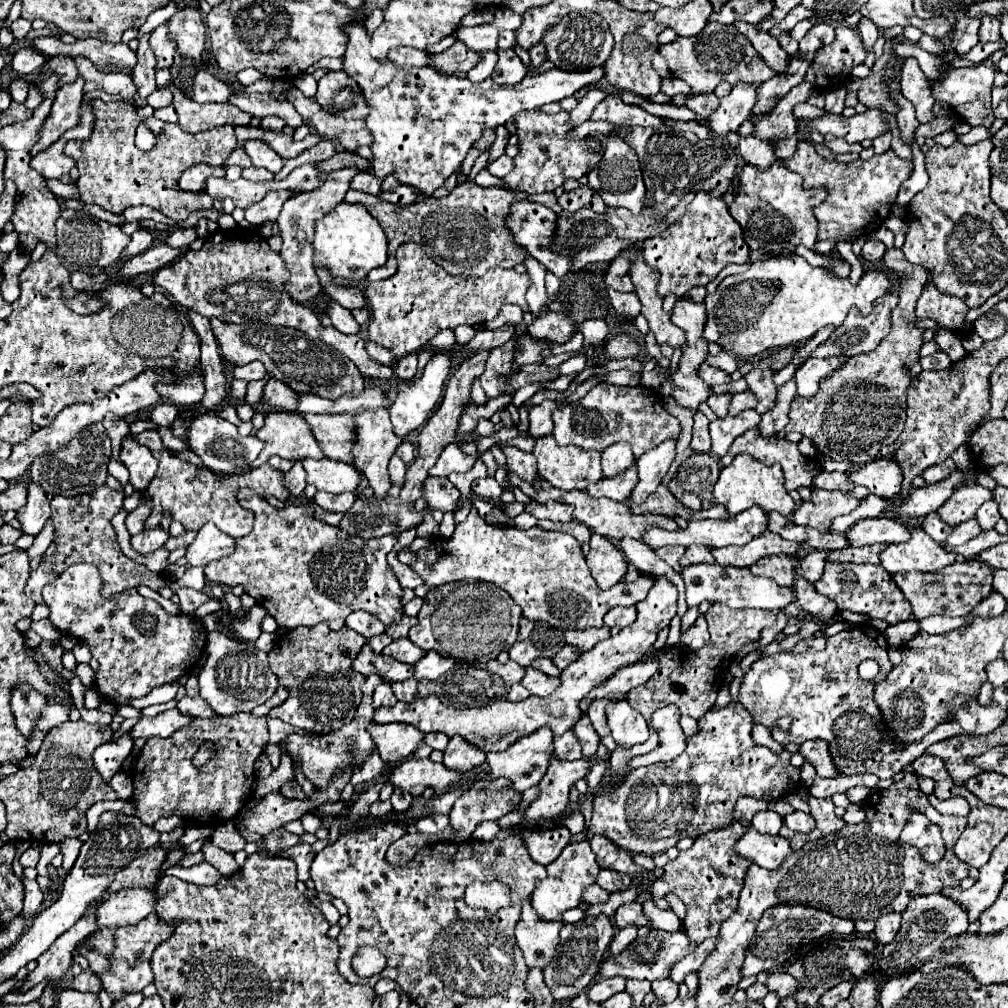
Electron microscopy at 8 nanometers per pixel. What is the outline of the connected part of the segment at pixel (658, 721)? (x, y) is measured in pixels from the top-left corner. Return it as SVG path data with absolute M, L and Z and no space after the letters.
M667 704L663 708L659 708L653 714L651 726L657 730L659 734L659 746L655 750L651 750L649 754L643 756L635 756L631 760L631 768L639 768L639 766L649 766L653 762L661 762L661 760L673 760L675 756L685 752L685 734L679 726L679 708L675 704Z

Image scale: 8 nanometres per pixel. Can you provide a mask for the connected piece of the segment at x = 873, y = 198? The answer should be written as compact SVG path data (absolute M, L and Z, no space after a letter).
M799 140L793 158L785 160L787 168L803 176L803 188L825 188L827 198L823 204L813 208L819 222L817 240L857 240L867 238L871 232L879 230L891 214L891 206L897 198L899 186L913 170L911 160L899 158L893 150L875 154L871 160L853 160L851 164L839 164L835 160L825 160L819 156L811 142Z

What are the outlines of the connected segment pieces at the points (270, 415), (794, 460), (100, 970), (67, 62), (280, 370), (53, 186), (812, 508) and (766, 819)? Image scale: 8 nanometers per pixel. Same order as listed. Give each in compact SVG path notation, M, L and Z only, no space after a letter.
M267 412L263 428L257 430L257 438L265 440L265 448L253 468L265 464L273 454L293 462L301 458L323 458L307 420L291 412Z
M751 428L745 434L737 436L729 452L721 458L721 464L729 466L733 458L743 452L751 454L756 460L768 466L779 462L785 474L787 490L797 490L799 486L811 486L813 476L821 472L819 462L815 462L815 466L807 466L807 458L797 450L797 444L791 444L785 438L776 436L766 439L759 434L757 428Z
M149 914L145 920L133 926L123 926L123 928L105 928L93 932L81 946L79 954L89 960L91 970L101 978L103 988L111 996L111 1000L119 1000L127 996L129 992L139 992L147 984L153 982L153 972L151 972L151 954L153 950L165 942L171 936L171 926L163 924L157 920L155 914Z
M71 56L49 58L47 64L45 64L45 68L55 68L59 72L59 82L61 84L69 84L77 76L77 66L75 66L75 60Z
M211 320L211 328L225 360L233 362L235 366L259 360L273 378L283 380L297 392L315 392L321 398L337 400L347 392L361 392L365 388L365 378L357 366L347 360L347 356L321 340L307 338L295 328L277 328L269 324L227 324L221 320Z
M47 180L47 188L53 190L56 196L61 198L73 198L78 196L78 189L75 184L64 184L59 180Z
M813 488L813 500L803 502L799 508L795 508L791 518L793 518L793 524L803 524L819 532L827 532L835 516L849 514L857 506L859 506L859 500L851 498L849 494Z
M765 810L765 812L757 812L751 820L753 828L757 832L763 832L763 834L779 834L781 826L783 826L783 818L773 812L773 810Z

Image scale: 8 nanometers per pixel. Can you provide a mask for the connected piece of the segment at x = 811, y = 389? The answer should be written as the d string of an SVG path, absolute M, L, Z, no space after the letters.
M807 358L805 364L795 372L793 380L797 384L797 398L813 398L819 390L819 384L823 378L827 378L833 370L837 370L843 364L841 358Z

